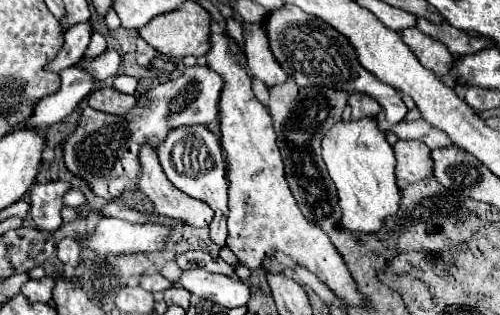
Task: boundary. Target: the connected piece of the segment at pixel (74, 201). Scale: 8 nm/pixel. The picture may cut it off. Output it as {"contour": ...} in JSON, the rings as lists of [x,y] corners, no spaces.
{"contour":[[[70,189],[68,193],[64,193],[62,203],[70,205],[70,207],[80,207],[80,205],[84,205],[84,195],[80,191],[76,191],[76,189]]]}

